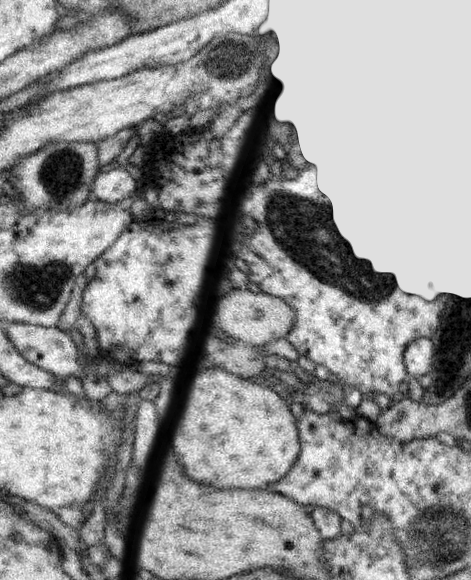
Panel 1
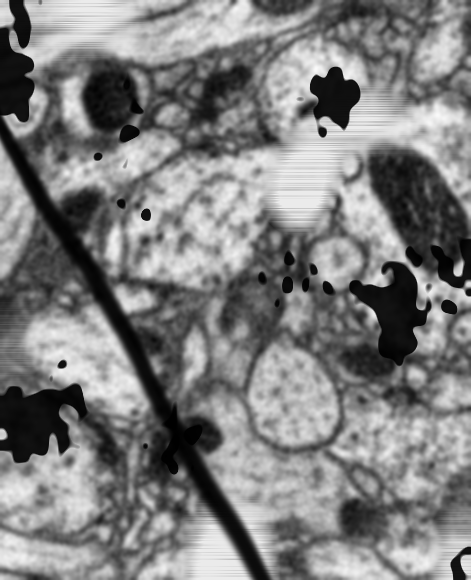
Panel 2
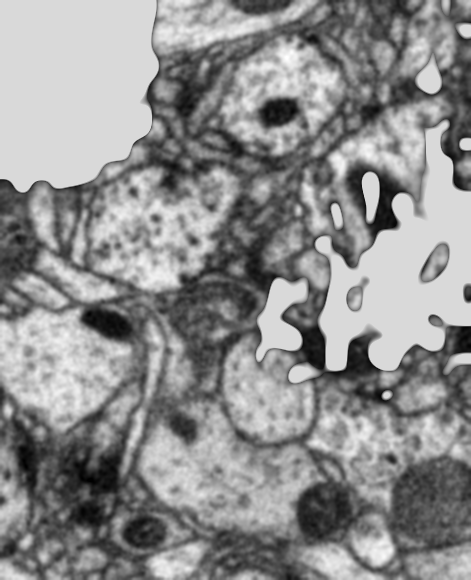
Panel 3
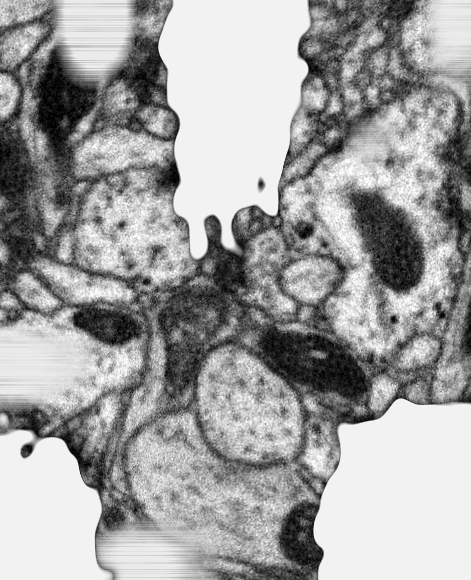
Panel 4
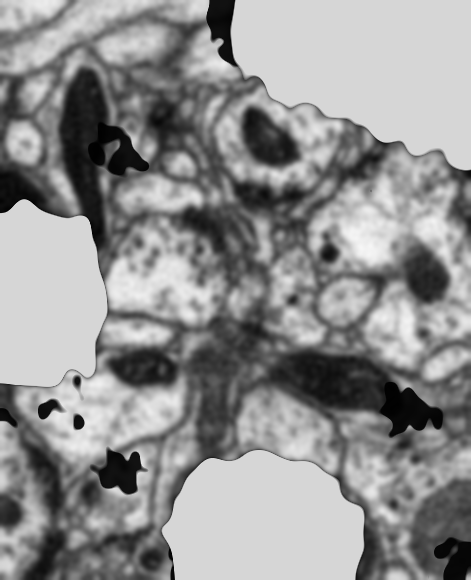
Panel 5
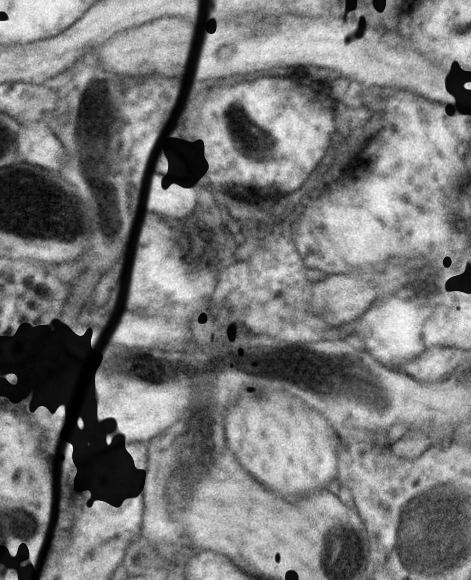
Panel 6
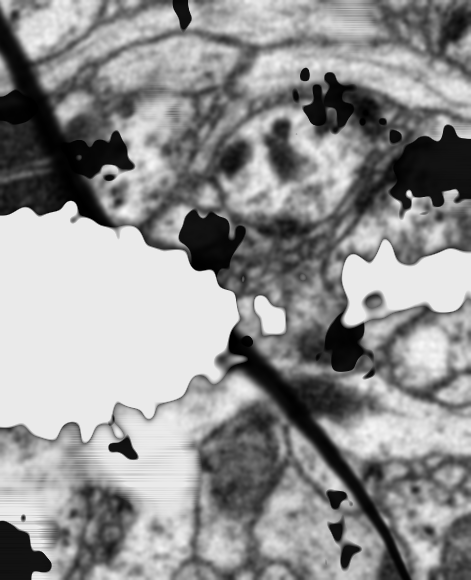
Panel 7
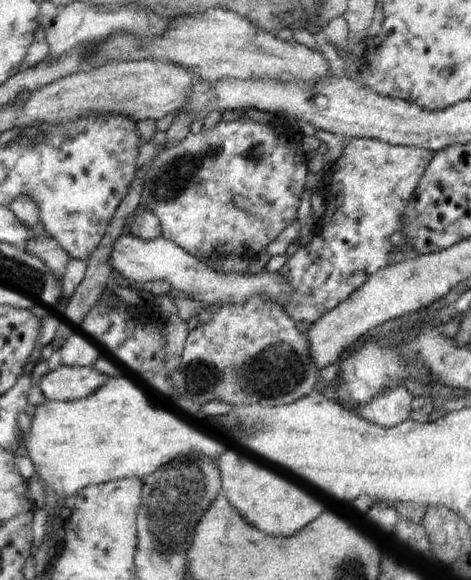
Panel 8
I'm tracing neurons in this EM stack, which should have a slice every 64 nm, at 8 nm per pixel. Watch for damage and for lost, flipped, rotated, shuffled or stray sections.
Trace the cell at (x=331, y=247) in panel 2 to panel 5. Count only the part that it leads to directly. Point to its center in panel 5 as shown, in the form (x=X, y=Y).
(x=345, y=300)

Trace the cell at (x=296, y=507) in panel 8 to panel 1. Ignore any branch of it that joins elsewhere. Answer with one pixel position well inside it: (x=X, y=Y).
(x=240, y=439)

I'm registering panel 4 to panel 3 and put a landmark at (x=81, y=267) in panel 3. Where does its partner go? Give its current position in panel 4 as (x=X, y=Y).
(x=70, y=265)

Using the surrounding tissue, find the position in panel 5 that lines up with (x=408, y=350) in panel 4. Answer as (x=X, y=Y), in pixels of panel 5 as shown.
(x=445, y=360)

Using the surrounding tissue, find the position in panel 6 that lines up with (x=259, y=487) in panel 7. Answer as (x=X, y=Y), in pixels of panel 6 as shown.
(x=196, y=479)

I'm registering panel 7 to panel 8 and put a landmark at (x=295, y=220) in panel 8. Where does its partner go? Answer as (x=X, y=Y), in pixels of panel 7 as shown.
(x=354, y=195)

